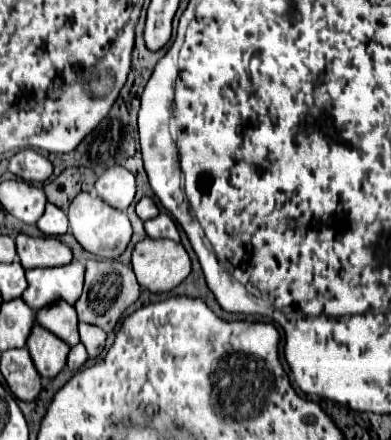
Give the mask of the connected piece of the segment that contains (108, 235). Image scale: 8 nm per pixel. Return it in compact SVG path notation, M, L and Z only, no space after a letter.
M81 192L73 198L67 216L69 216L69 228L75 236L75 240L87 252L91 252L99 258L119 258L131 240L131 224L129 224L127 214L123 210L111 208L101 198L91 196L87 192Z

